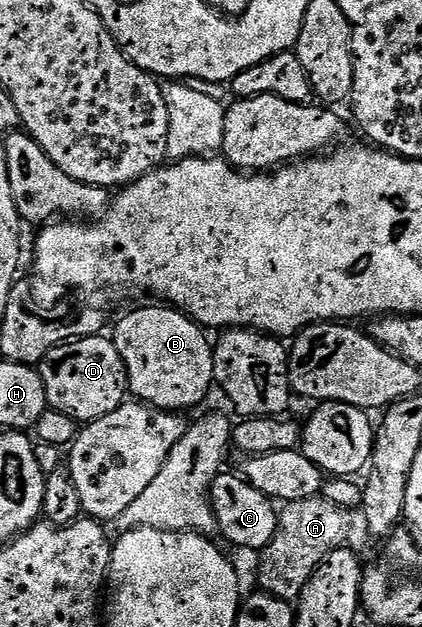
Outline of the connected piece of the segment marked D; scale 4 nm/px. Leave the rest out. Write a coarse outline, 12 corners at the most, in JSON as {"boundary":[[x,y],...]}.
{"boundary":[[115,341],[62,342],[38,369],[51,409],[87,424],[129,397]]}

